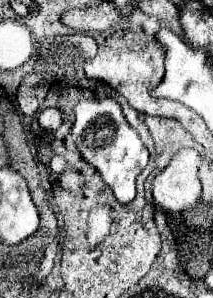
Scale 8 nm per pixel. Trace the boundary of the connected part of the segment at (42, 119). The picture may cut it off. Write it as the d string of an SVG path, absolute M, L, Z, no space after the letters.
M46 108L38 114L38 124L46 130L56 130L62 124L62 114L56 108Z

